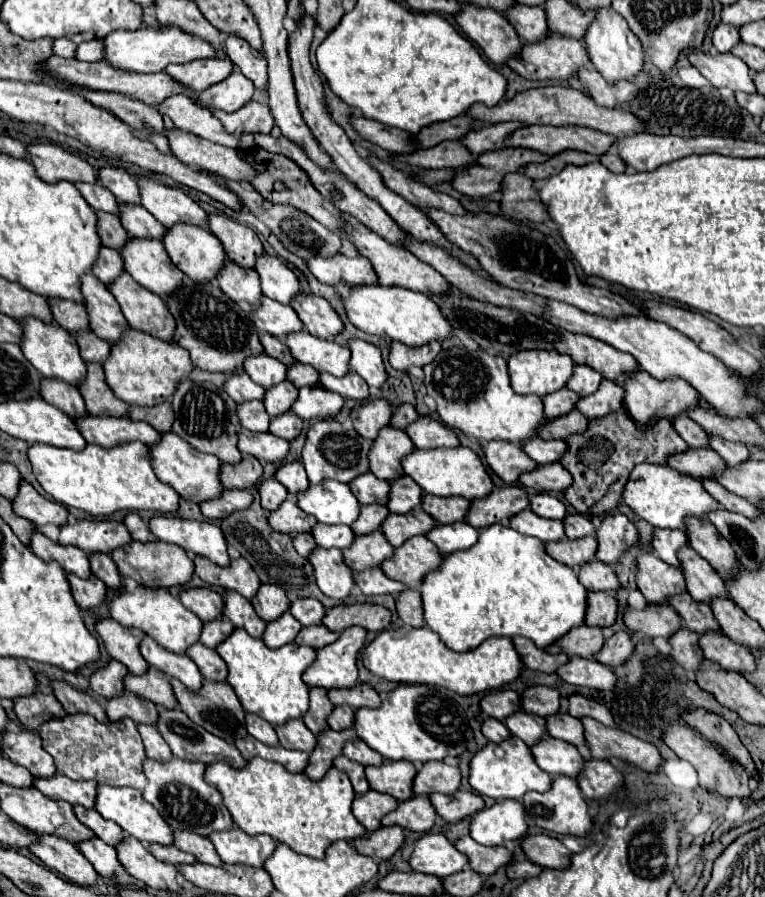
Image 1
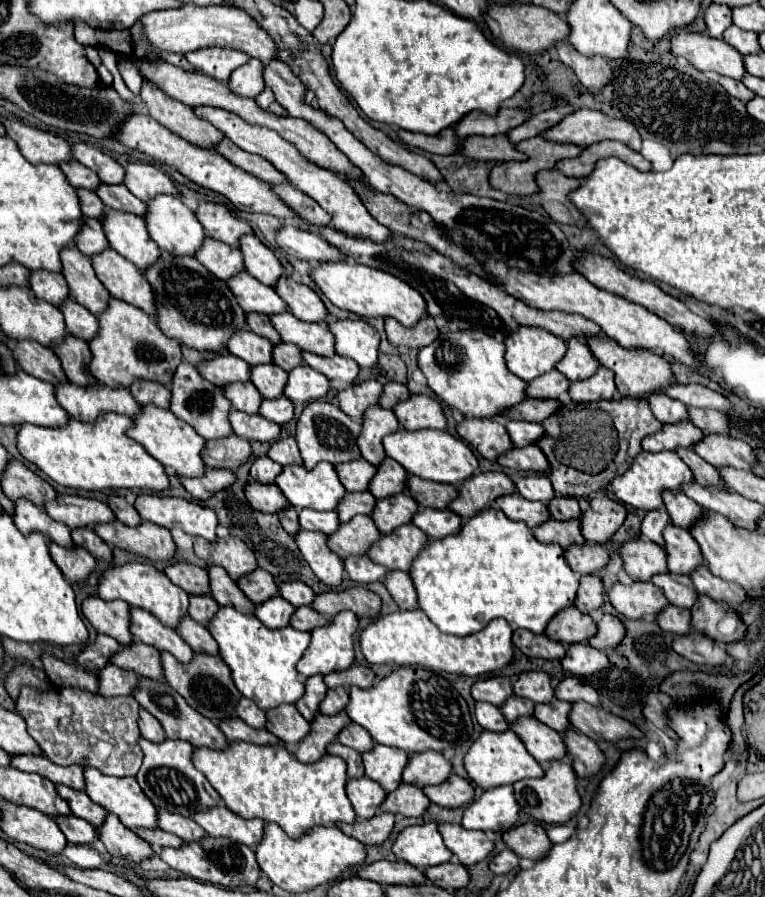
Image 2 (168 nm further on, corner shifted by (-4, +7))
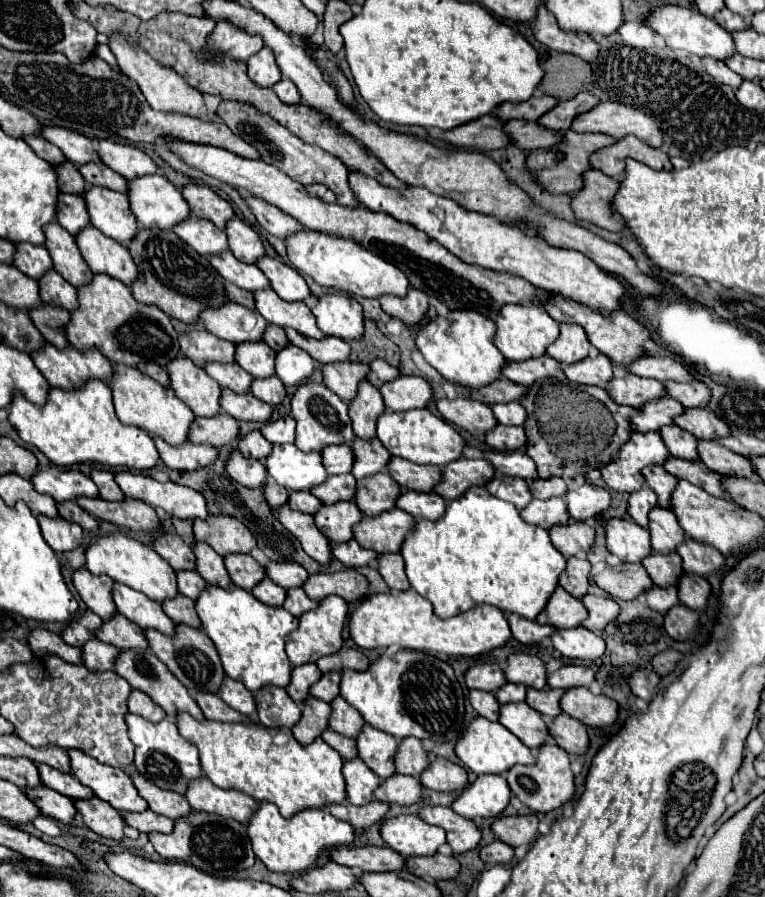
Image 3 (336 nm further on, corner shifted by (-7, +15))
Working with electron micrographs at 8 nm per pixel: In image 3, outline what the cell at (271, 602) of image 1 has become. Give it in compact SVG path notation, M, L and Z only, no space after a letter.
M244 553L226 555L224 565L226 565L226 571L228 571L232 583L246 591L250 591L254 585L258 585L266 577L264 567L256 559L252 559L250 555L244 555Z

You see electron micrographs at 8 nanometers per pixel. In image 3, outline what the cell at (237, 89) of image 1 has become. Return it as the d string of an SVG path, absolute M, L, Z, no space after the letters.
M264 47L248 59L248 77L262 87L272 87L282 79L282 73L274 61L274 53Z

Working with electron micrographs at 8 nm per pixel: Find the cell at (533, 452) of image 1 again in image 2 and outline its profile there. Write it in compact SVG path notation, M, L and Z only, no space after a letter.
M509 421L507 431L513 445L519 449L537 443L537 439L541 439L545 433L545 429L539 423L529 423L529 421Z

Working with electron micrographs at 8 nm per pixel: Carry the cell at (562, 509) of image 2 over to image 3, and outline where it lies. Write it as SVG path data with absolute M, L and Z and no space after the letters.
M560 477L550 479L532 479L528 481L528 487L536 499L548 499L548 497L566 497L566 483Z

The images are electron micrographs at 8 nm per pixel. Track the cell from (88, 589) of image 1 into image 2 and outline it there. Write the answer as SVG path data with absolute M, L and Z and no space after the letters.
M55 543L49 545L51 557L57 563L57 567L63 571L63 575L71 581L85 581L97 567L97 559L87 553L87 549L75 547L75 549L59 549Z

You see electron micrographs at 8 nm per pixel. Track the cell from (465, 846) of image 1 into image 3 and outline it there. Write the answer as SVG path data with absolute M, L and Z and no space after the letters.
M424 805L418 817L430 825L442 827L446 831L446 841L454 849L454 853L470 851L480 843L478 827L470 819L464 819L458 813L454 813L450 807Z

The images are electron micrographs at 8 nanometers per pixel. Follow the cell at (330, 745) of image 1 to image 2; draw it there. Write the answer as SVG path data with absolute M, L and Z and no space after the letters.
M345 711L337 713L335 717L319 713L319 717L315 717L315 721L311 723L311 733L299 743L295 757L301 763L317 763L327 753L327 745L333 743L339 731L349 723L351 719Z

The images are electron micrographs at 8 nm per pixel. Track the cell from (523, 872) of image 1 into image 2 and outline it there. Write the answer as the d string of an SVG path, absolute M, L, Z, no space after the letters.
M505 849L505 851L501 851L501 853L489 863L489 869L491 869L495 875L515 871L515 869L519 869L519 857L517 857L511 849Z

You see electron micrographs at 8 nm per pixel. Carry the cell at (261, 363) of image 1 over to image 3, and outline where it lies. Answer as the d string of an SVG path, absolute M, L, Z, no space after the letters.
M224 301L220 307L210 307L200 311L200 321L212 335L242 343L242 341L258 341L266 329L266 319L252 309L246 309L234 301Z

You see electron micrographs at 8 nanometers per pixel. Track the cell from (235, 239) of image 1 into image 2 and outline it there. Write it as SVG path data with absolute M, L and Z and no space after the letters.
M199 201L199 209L195 211L197 219L205 227L205 233L217 241L223 241L231 247L239 247L239 239L243 235L253 233L249 223L237 219L225 205Z

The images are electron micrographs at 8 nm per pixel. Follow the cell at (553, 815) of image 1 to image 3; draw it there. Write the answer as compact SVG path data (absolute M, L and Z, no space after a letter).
M552 739L538 747L538 757L534 765L514 765L512 769L508 769L506 781L510 785L512 795L516 795L532 811L540 813L548 813L560 807L574 795L574 775L570 771L570 759L562 749L558 749L558 745L554 745Z

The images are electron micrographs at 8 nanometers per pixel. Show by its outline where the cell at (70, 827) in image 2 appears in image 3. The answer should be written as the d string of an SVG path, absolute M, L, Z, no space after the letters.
M30 787L30 789L24 789L24 793L28 795L28 799L34 805L38 805L38 809L44 815L48 815L64 825L74 823L76 809L66 795L58 795L54 789L48 789L48 787Z

